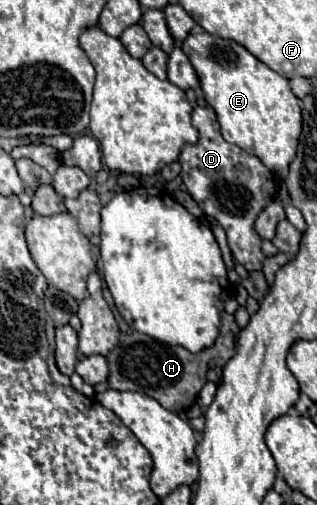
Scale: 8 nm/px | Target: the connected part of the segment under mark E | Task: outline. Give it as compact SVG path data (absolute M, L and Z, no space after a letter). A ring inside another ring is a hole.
M207 32L187 36L181 48L197 72L203 98L207 100L207 104L215 110L219 118L223 138L229 144L235 144L243 148L245 152L251 152L253 156L257 156L277 178L287 178L289 164L295 158L297 142L301 136L301 106L299 106L297 96L289 88L289 80L277 74L275 70L271 70L269 66L265 66L259 58L255 58L241 44L233 40L223 40L219 36L211 36Z

